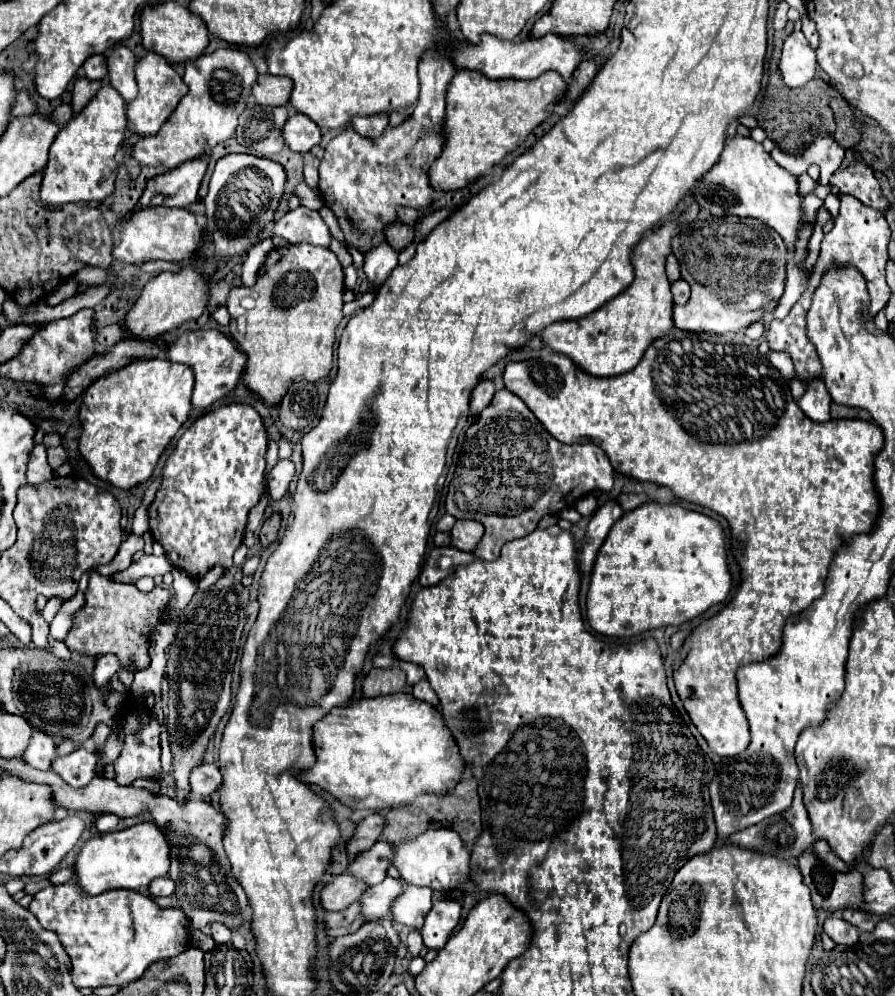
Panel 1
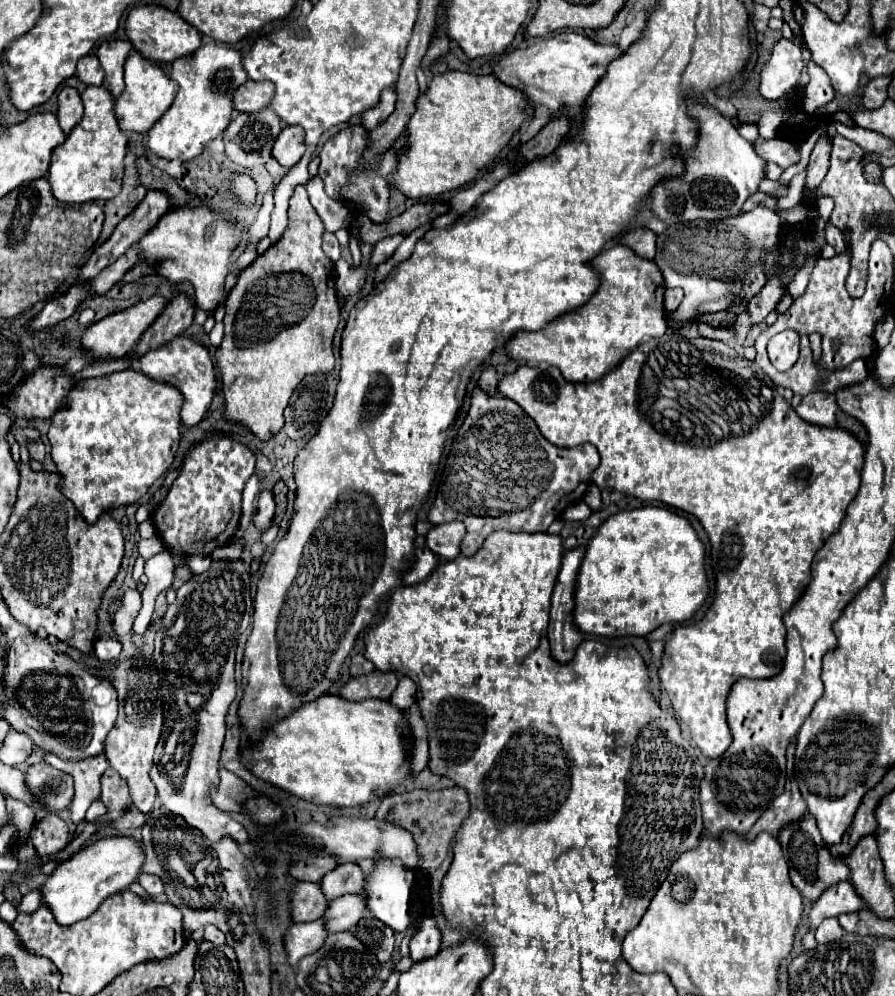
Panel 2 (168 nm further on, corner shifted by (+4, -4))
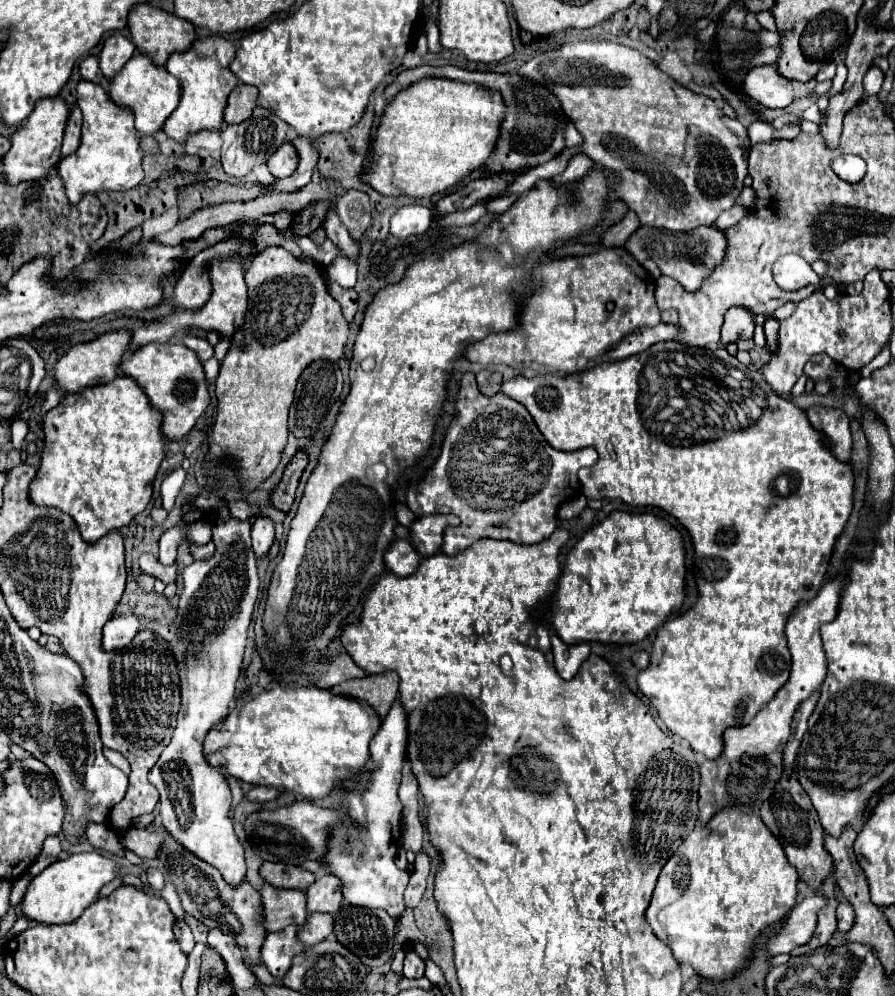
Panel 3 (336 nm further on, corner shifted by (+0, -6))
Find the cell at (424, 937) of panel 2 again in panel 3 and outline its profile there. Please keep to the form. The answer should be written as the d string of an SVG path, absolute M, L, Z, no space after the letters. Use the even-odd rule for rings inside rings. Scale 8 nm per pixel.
M407 952L403 976L407 978L421 978L425 974L425 960L417 952Z

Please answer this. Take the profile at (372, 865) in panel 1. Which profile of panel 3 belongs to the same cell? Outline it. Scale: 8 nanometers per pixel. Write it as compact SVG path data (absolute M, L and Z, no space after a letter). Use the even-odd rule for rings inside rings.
M325 874L307 888L307 910L309 912L339 912L343 904L341 880L335 874Z

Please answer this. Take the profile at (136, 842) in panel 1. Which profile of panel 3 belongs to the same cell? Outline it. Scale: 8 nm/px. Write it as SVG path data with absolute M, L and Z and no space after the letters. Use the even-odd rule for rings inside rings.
M81 852L73 854L65 860L57 860L47 866L41 874L33 878L25 896L23 896L23 914L29 920L43 922L43 924L67 924L77 920L87 906L91 906L105 884L119 876L121 866L115 858L103 856L99 852Z

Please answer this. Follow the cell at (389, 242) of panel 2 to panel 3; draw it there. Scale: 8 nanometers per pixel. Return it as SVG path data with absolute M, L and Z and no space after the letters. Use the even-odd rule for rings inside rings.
M403 206L391 218L391 236L409 238L423 234L433 220L433 210L425 206Z

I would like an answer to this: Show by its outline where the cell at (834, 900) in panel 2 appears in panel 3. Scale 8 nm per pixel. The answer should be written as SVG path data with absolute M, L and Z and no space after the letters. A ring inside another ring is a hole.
M821 892L813 894L813 896L805 898L801 904L797 904L791 910L791 914L789 914L785 926L781 928L781 932L773 940L769 940L771 956L791 952L797 946L805 944L813 936L817 916L827 904L829 904L829 898L825 898Z

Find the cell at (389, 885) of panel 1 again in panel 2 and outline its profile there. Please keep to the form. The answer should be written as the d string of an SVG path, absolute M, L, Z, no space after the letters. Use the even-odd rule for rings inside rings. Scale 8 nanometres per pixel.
M347 894L343 898L331 900L323 914L327 932L345 932L355 928L355 922L363 918L365 910L367 906L363 902L363 894Z

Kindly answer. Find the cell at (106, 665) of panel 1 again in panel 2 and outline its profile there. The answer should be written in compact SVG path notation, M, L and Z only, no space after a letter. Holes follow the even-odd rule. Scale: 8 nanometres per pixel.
M101 636L95 642L95 656L99 662L115 662L121 654L121 642L115 636Z

